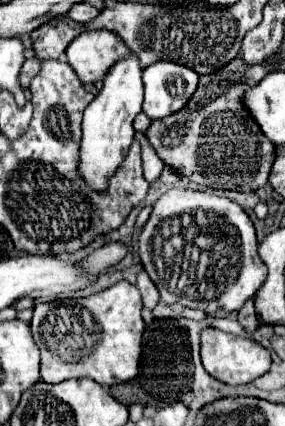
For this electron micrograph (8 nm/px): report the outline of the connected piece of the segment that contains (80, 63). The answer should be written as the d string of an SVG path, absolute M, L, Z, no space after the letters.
M106 29L84 31L68 45L66 59L82 83L94 83L104 79L104 75L108 73L108 67L112 67L112 63L116 63L116 59L120 59L124 51L128 51L128 47L112 31L106 31Z

